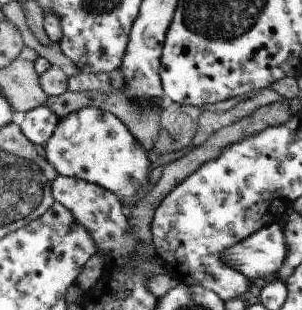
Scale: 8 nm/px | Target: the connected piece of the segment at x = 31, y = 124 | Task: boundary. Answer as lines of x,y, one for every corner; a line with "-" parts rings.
44,105
27,112
19,129
31,143
45,145
54,134
58,123
60,123
58,115

